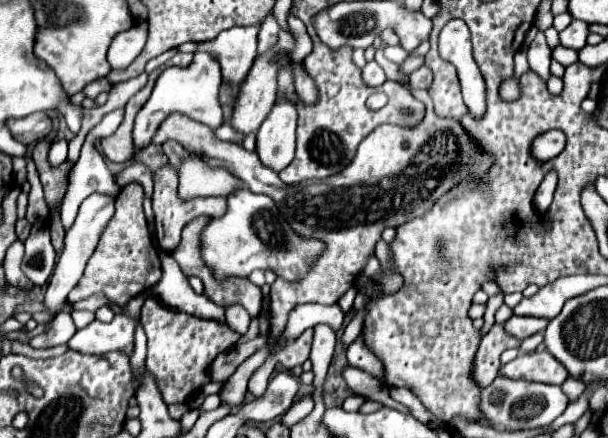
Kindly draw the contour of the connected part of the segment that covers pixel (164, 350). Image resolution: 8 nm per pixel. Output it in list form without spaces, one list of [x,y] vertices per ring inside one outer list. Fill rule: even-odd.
[[[154,296],[144,302],[140,322],[148,336],[146,368],[154,372],[154,376],[158,378],[158,386],[162,390],[166,404],[188,402],[204,384],[210,382],[210,376],[206,374],[214,358],[222,352],[232,350],[236,342],[242,338],[238,332],[230,330],[228,324],[202,320],[196,316],[172,310],[170,306],[164,306],[160,298],[154,298]]]

